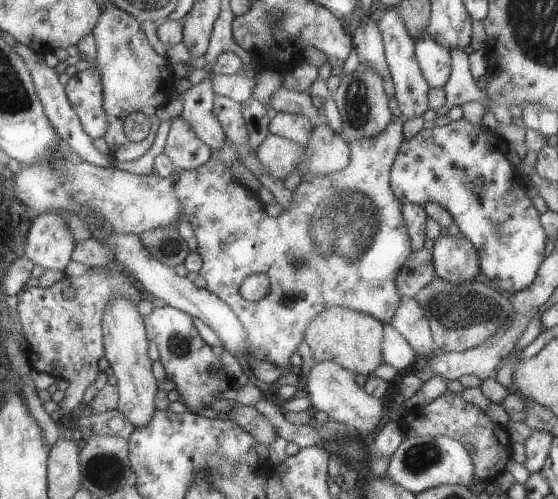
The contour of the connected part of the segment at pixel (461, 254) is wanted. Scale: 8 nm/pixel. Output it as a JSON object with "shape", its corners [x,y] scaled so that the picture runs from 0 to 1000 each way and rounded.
{"shape":[[[787,471],[772,511],[780,553],[810,571],[842,567],[860,545],[857,511],[846,487],[826,471]]]}

